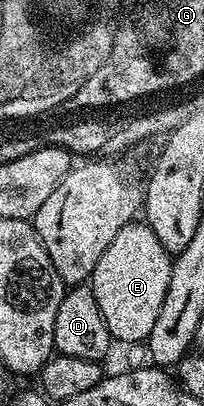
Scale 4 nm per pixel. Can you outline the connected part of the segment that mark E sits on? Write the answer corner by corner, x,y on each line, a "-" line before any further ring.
144,221
128,222
119,236
107,244
107,252
103,252
99,264
95,264
91,285
110,339
141,343
148,339
151,328
155,328
159,308
163,308
163,296
167,296
167,284
171,284
172,267
173,258

